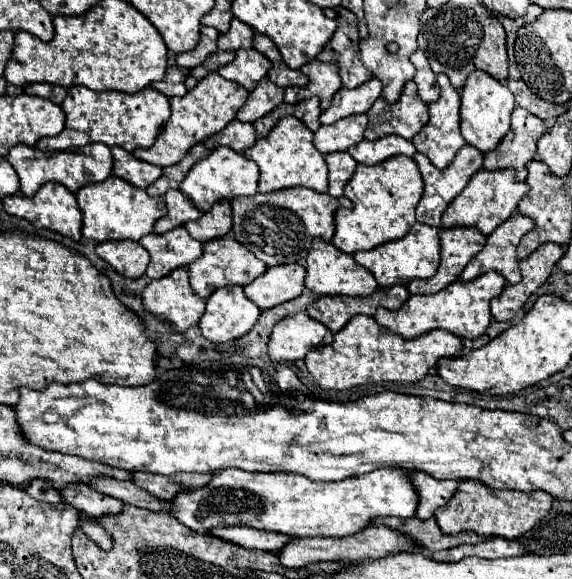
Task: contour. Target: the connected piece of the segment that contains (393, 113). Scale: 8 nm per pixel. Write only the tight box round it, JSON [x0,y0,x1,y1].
[365,81,429,141]

